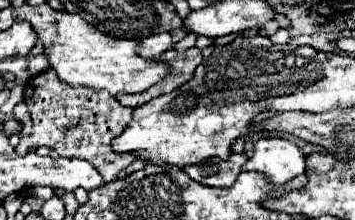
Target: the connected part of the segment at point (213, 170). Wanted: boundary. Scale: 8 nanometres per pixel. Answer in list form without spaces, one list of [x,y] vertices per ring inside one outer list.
[[[231,154],[227,160],[219,158],[209,158],[203,160],[197,166],[187,166],[185,172],[199,184],[205,186],[219,186],[219,188],[229,188],[237,180],[241,166],[247,162],[245,154]]]

